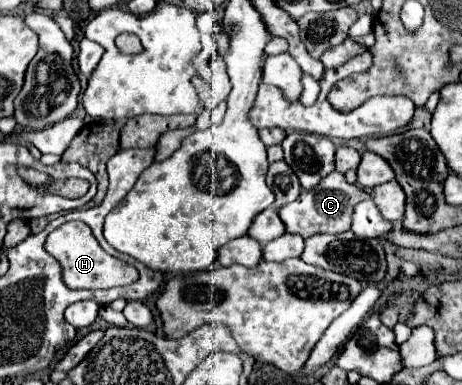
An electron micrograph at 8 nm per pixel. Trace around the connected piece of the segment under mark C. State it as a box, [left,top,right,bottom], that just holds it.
[279,172,369,238]

